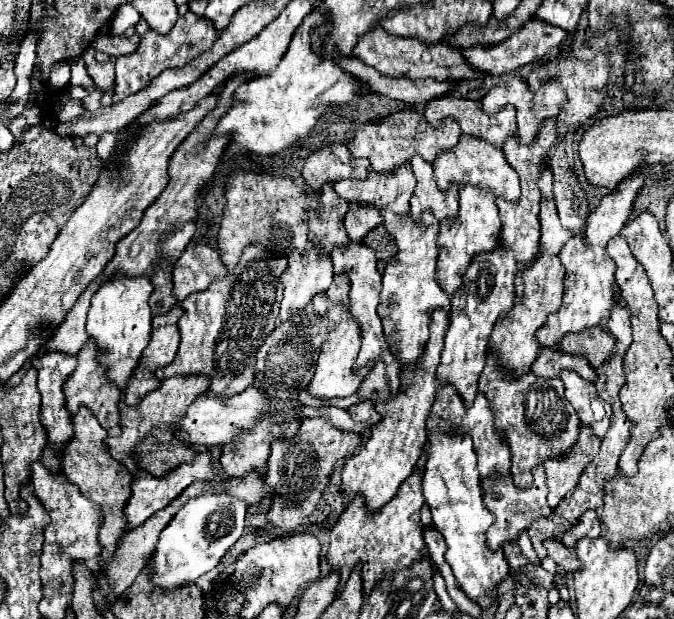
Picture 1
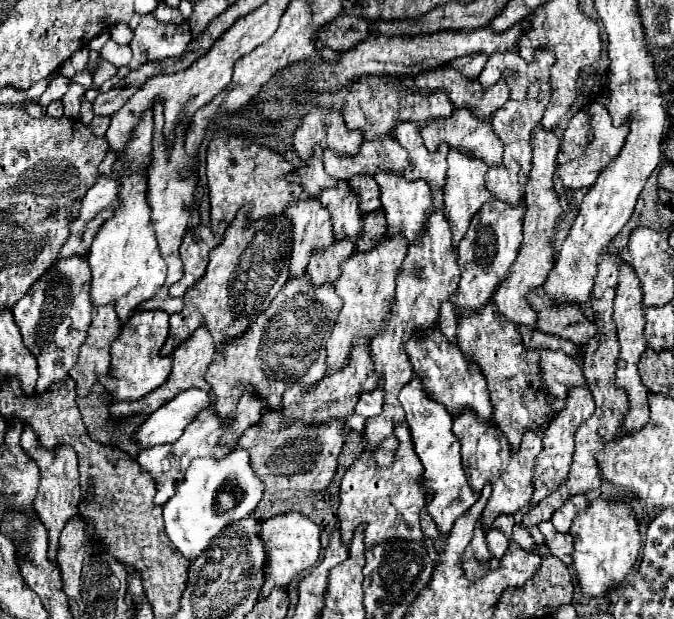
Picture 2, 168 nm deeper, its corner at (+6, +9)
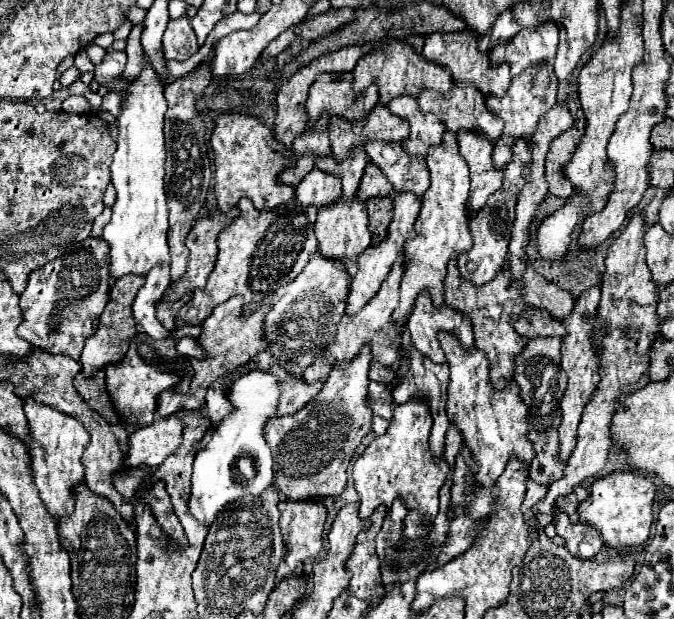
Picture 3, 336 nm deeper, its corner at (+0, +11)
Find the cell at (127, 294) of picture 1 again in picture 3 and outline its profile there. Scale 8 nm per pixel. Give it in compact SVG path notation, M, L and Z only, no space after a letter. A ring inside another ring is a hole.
M145 62L139 78L129 82L127 100L123 102L123 112L117 118L119 140L111 164L111 182L117 190L117 200L113 204L113 216L103 228L103 240L109 244L109 276L119 280L127 274L145 276L151 268L161 264L171 264L167 246L167 196L165 196L165 146L163 146L163 116L167 110L167 100L163 96L163 86L159 84L157 72Z

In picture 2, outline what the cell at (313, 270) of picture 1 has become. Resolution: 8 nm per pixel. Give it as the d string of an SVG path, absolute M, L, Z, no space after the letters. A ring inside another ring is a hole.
M301 196L295 204L285 210L285 216L293 222L293 254L291 254L291 276L305 274L309 256L313 250L325 250L333 244L333 224L329 210L315 196Z

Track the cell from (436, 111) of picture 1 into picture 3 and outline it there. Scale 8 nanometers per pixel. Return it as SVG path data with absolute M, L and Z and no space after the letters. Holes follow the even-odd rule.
M455 32L455 36L427 36L427 44L423 46L423 56L433 64L449 68L455 80L455 86L459 88L473 86L473 88L479 88L483 96L499 96L499 98L505 96L505 92L509 90L511 74L507 64L499 68L491 68L487 54L479 54L475 40L467 40L467 32L459 32L459 34Z

